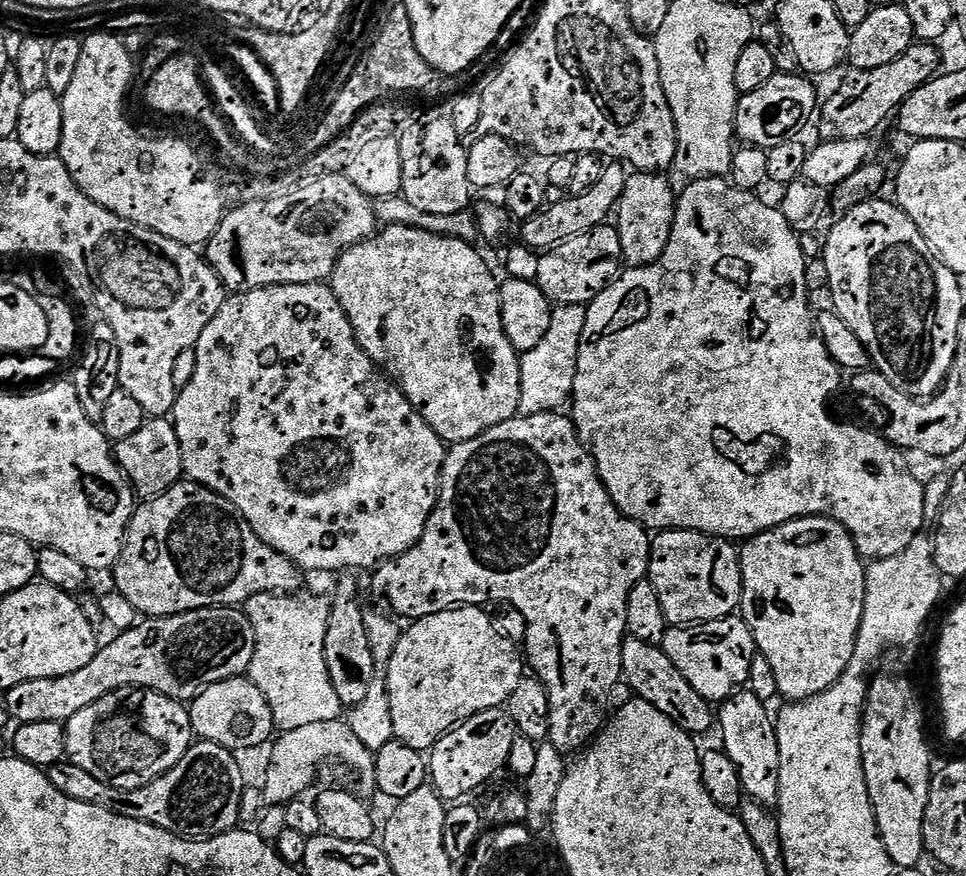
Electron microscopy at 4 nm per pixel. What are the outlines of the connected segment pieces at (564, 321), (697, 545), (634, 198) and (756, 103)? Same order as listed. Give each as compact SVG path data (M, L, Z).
M558 304L553 307L550 318L550 330L546 330L546 338L534 346L534 350L520 356L520 410L521 416L533 416L543 412L554 412L564 407L572 399L572 387L576 381L576 367L580 345L584 343L588 324L589 309L583 304Z
M664 530L657 536L650 544L647 579L658 590L658 602L662 602L669 625L695 626L707 620L723 620L739 609L744 583L735 543L679 530Z
M640 170L627 177L624 193L620 196L618 216L620 212L620 241L622 246L641 265L653 264L666 250L666 242L672 229L672 214L674 211L674 192L668 189L668 184L655 171Z
M777 74L752 93L741 95L736 105L736 136L745 145L765 150L797 139L818 112L816 88L807 79L812 81L804 74Z

